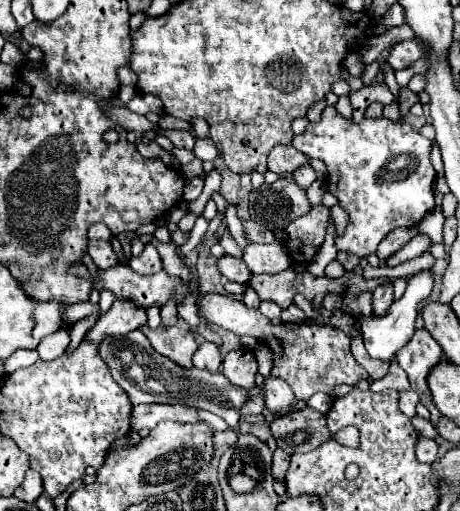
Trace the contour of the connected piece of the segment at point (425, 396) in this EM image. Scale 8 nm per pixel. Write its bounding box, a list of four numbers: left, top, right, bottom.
[396,330,444,426]

